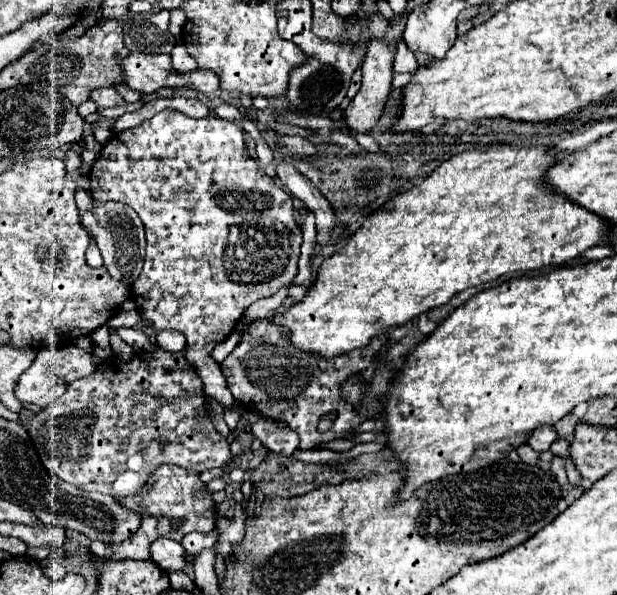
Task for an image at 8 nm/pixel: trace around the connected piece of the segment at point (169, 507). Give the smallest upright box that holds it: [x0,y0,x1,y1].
[90,466,216,558]

